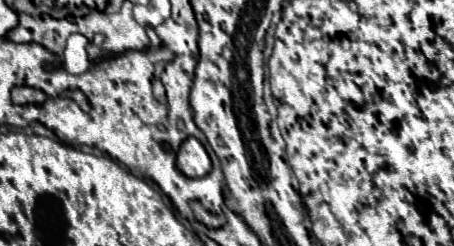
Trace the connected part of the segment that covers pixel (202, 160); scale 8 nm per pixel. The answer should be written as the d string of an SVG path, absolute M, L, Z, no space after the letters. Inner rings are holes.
M190 136L180 144L176 152L176 166L188 178L202 178L210 172L212 162L204 146L194 136Z

